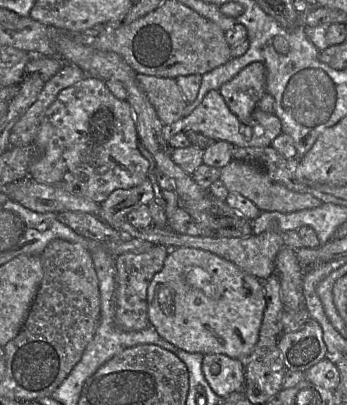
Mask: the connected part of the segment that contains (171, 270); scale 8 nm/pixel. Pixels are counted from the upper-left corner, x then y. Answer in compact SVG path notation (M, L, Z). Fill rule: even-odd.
M170 248L163 268L154 275L147 290L148 319L164 340L186 352L225 354L243 361L259 339L265 307L261 280L242 271L234 263L197 248Z

